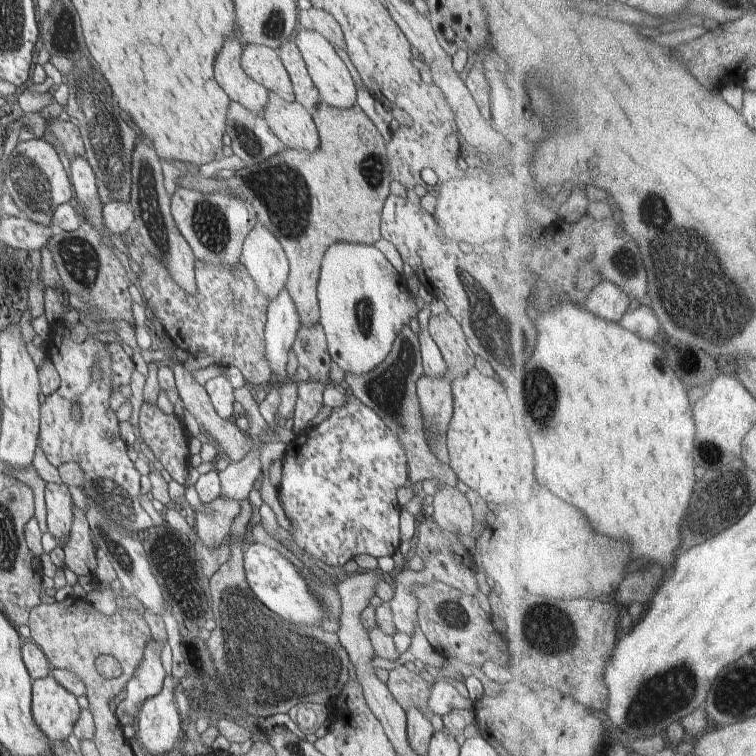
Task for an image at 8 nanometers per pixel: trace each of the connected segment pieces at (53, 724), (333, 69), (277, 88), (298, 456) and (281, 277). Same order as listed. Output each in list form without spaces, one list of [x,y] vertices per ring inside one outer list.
[[[52,673],[32,683],[32,716],[49,741],[66,742],[72,734],[81,714],[76,697],[58,684]]]
[[[299,27],[294,38],[298,45],[298,50],[304,59],[308,74],[314,83],[314,86],[319,90],[319,96],[326,104],[338,109],[348,109],[354,107],[356,103],[356,85],[346,65],[336,53],[336,50],[320,34],[313,30],[307,30]]]
[[[245,45],[241,66],[250,78],[286,102],[294,102],[294,88],[277,50],[265,45]]]
[[[345,395],[346,404],[342,404],[340,407],[334,407],[330,416],[321,424],[315,427],[309,427],[303,433],[295,435],[294,440],[286,445],[282,459],[282,478],[277,486],[278,494],[282,499],[282,508],[291,525],[289,532],[294,542],[308,555],[324,562],[330,568],[333,567],[338,572],[341,572],[341,567],[348,561],[354,560],[354,557],[358,554],[370,554],[370,556],[380,559],[385,556],[392,557],[399,550],[401,543],[399,531],[400,506],[398,505],[398,499],[396,499],[396,492],[401,486],[406,487],[409,485],[409,461],[407,460],[406,450],[404,450],[404,446],[402,446],[402,442],[398,438],[398,434],[394,434],[382,422],[382,418],[374,410],[362,404],[356,396]]]
[[[260,222],[246,235],[239,262],[268,301],[276,298],[285,288],[289,275],[286,252],[278,238],[260,226]]]

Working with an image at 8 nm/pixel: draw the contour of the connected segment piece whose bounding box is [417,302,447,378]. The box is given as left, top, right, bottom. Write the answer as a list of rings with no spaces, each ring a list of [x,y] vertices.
[[[428,302],[424,304],[424,308],[420,310],[417,318],[419,319],[420,333],[420,358],[423,364],[424,375],[432,376],[432,378],[440,378],[447,374],[446,362],[444,362],[442,352],[429,332],[430,308]]]

